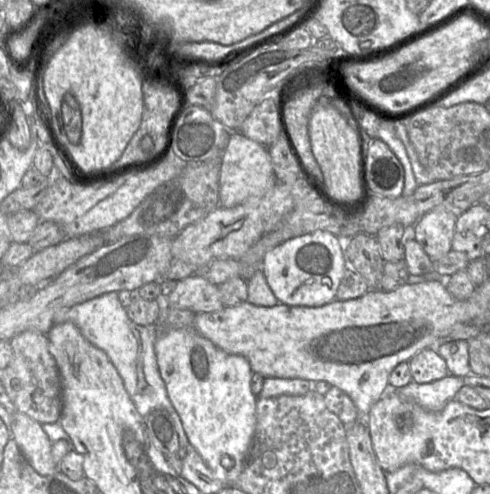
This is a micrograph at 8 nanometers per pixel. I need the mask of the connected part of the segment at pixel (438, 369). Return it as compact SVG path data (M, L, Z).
M435 348L418 352L408 364L412 381L419 384L437 381L449 374L446 361L438 355Z

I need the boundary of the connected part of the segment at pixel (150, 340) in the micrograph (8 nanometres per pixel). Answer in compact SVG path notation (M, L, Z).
M118 292L105 293L68 309L62 309L53 319L54 325L67 321L73 322L91 344L108 355L142 417L147 416L154 409L165 409L171 415L178 435L183 435L178 413L170 402L158 369L154 349L157 337L155 327L134 323L129 318L126 308L121 305Z

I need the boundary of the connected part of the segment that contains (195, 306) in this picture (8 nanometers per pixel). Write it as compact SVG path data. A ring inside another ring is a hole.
M197 275L179 280L168 295L168 303L173 308L194 313L216 312L225 307L218 286Z

